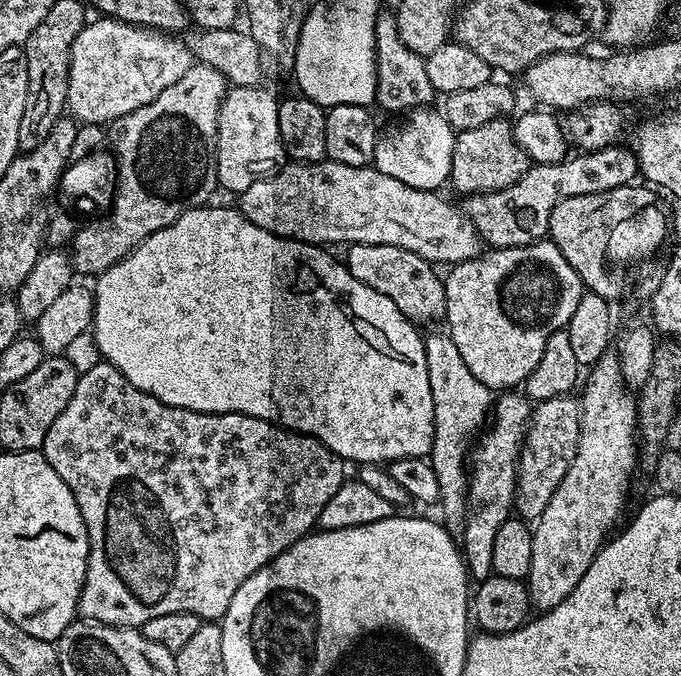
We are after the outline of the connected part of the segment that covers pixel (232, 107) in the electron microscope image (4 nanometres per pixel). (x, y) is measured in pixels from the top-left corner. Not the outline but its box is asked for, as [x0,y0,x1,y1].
[216,84,286,194]

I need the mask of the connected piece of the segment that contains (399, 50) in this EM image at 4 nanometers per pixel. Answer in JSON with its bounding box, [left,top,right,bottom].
[374,14,434,114]

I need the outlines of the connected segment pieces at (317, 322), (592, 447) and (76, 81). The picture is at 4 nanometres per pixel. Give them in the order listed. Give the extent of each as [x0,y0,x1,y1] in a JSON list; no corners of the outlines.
[[90,206,434,466],[526,354,638,613],[66,18,192,125]]

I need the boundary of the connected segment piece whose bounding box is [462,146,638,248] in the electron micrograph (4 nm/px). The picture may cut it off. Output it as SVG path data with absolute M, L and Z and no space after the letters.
M613 146L597 152L584 152L565 158L556 164L538 164L518 182L497 192L478 192L462 204L464 215L480 232L482 240L492 248L526 246L548 236L550 214L562 198L578 194L602 194L606 190L633 183L638 176L636 154L628 146Z

